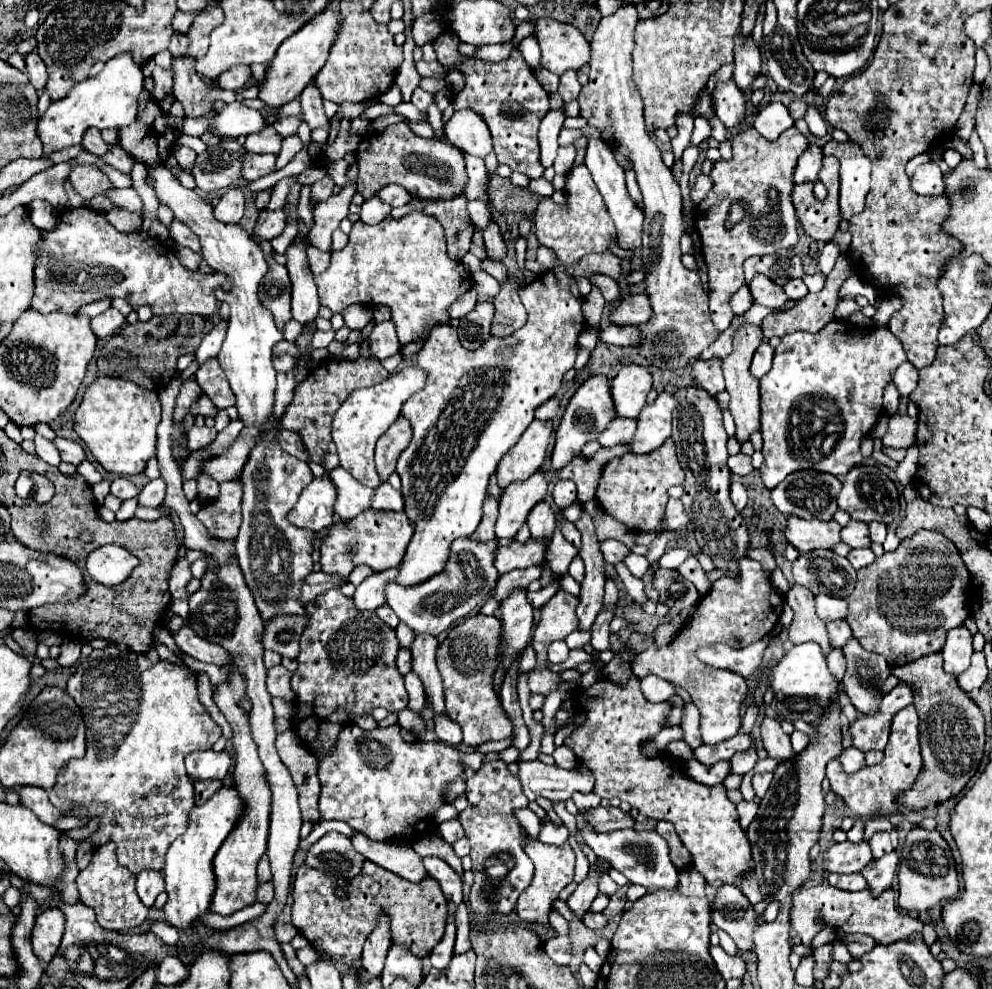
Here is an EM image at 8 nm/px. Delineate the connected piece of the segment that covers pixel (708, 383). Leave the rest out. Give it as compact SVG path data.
M722 359L696 361L692 367L692 375L696 377L696 387L706 389L710 395L724 391L724 375L722 375Z

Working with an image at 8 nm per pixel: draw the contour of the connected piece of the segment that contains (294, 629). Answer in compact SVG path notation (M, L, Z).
M292 615L282 619L272 619L264 627L262 643L266 649L280 653L282 657L298 657L298 641L306 627L306 615Z

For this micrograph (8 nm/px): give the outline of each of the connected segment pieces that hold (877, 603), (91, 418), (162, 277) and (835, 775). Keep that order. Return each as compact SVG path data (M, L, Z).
M922 529L912 537L904 539L896 551L884 553L870 567L858 571L858 581L854 593L848 597L848 625L854 637L862 643L866 651L884 655L888 665L906 665L922 655L936 653L944 647L946 633L962 625L970 617L970 573L962 563L960 551L942 533Z
M98 377L86 391L74 415L74 431L86 443L94 459L110 473L138 475L156 451L156 427L160 419L160 399L154 391L142 391L138 385Z
M90 207L62 211L58 215L58 223L54 231L44 231L42 243L36 251L36 269L34 269L34 297L32 307L40 313L66 313L74 315L82 305L94 303L98 299L126 299L136 311L142 305L148 305L154 315L174 315L174 313L196 313L196 315L212 315L216 309L214 289L220 283L226 283L226 275L222 273L202 273L188 271L180 265L178 257L160 241L152 239L148 233L118 233L104 217L104 213L94 211Z
M912 705L904 707L898 715L894 715L894 719L890 723L890 741L884 749L884 761L874 767L864 767L852 775L846 775L842 771L842 767L836 765L836 759L832 759L828 763L826 777L830 779L830 787L836 795L842 797L844 805L856 815L856 819L866 823L866 821L876 819L878 815L886 817L886 815L900 813L900 809L902 809L900 795L906 793L914 785L914 779L922 769L919 723L916 709Z

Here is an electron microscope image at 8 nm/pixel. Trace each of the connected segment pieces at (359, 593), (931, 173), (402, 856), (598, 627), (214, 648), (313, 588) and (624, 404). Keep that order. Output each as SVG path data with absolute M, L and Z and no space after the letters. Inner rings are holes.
M386 569L386 571L380 571L380 573L372 573L370 577L366 577L358 587L356 587L356 593L354 593L354 603L358 609L366 609L366 611L374 611L376 607L384 605L386 603L386 595L384 595L384 589L386 589L386 583L392 583L396 581L398 577L398 569Z
M934 163L920 165L910 181L912 181L912 189L918 195L946 195L944 173Z
M354 831L350 841L354 843L354 849L362 853L368 861L396 875L402 875L404 879L420 881L426 877L426 869L422 865L420 855L416 855L416 851L406 843L378 843L366 839L366 835L362 835L360 831Z
M604 607L596 621L594 621L594 627L592 627L592 647L594 651L606 651L610 649L610 641L608 641L608 635L610 635L610 621L614 619L616 615L616 607Z
M180 627L178 631L172 633L176 645L192 655L194 659L198 661L204 661L204 663L214 663L214 665L222 665L228 661L228 651L218 647L216 643L206 643L206 639L200 639L198 635L194 635L194 631L190 631L190 627Z
M314 571L306 577L300 599L302 599L302 603L310 603L310 599L316 599L318 595L326 593L328 589L342 587L344 583L348 583L348 579L338 579L338 575L326 575L324 571Z
M636 363L624 365L620 373L610 379L610 393L616 413L622 417L638 417L646 405L646 395L652 389L652 373Z

